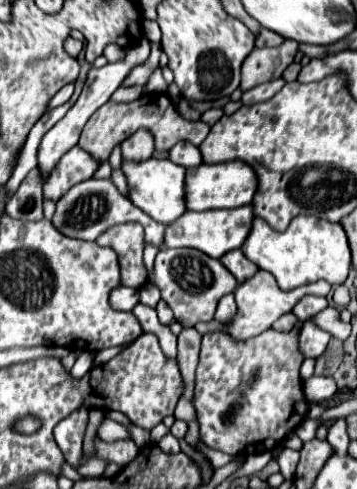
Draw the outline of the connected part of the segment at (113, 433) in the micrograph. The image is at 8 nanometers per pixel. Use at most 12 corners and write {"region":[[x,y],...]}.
{"region":[[105,419],[99,437],[105,441],[131,439],[123,423]]}

